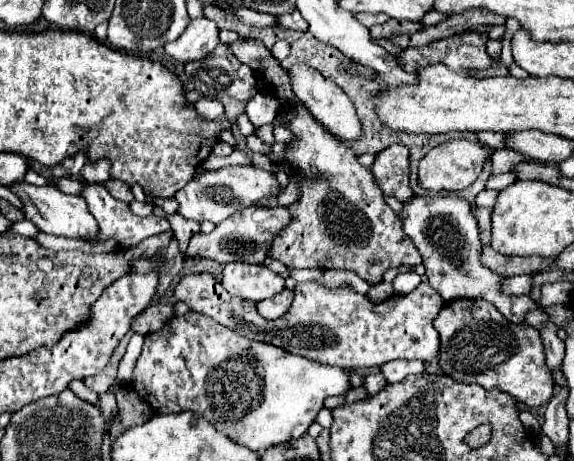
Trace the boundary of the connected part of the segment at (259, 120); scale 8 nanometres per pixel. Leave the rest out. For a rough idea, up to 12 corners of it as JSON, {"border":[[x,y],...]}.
{"border":[[257,92],[245,108],[251,124],[273,124],[279,102]]}

